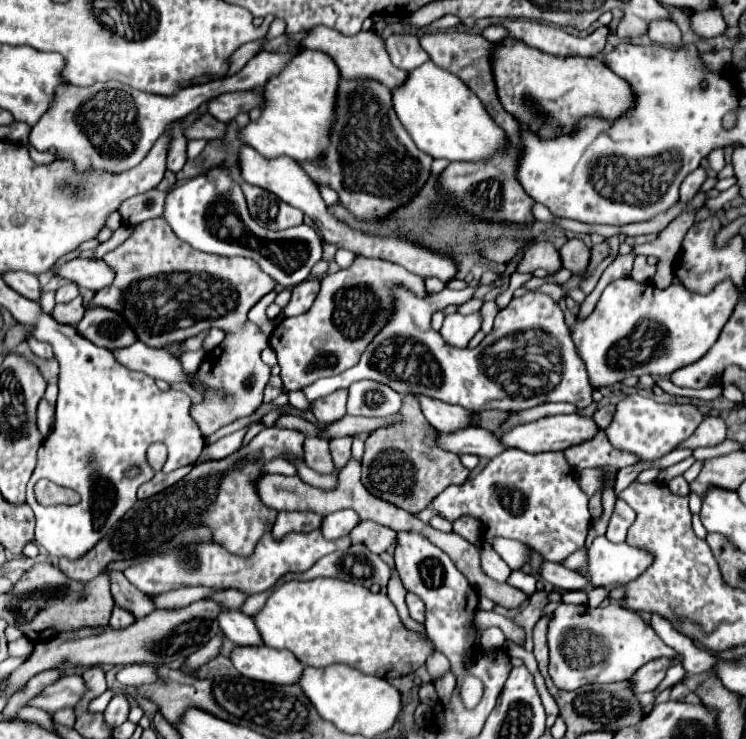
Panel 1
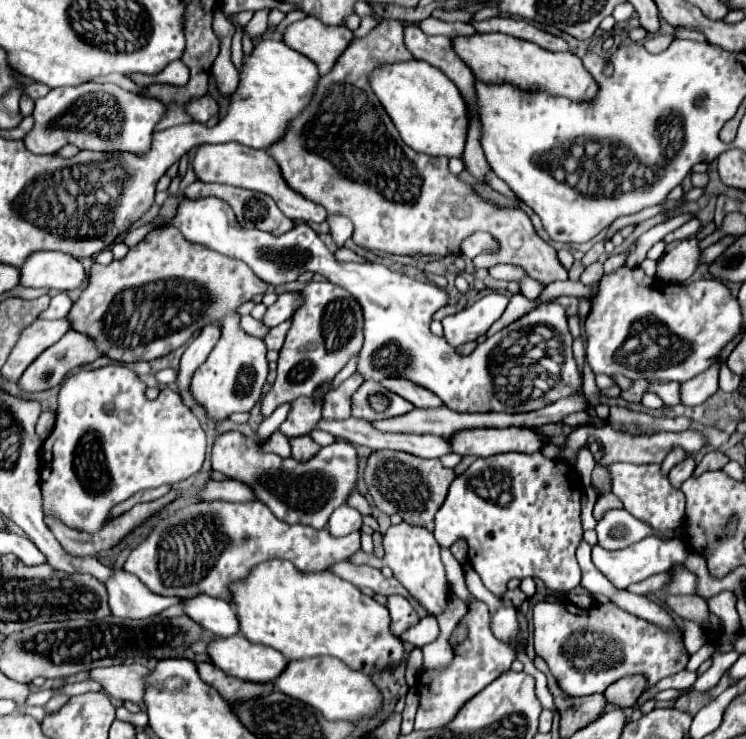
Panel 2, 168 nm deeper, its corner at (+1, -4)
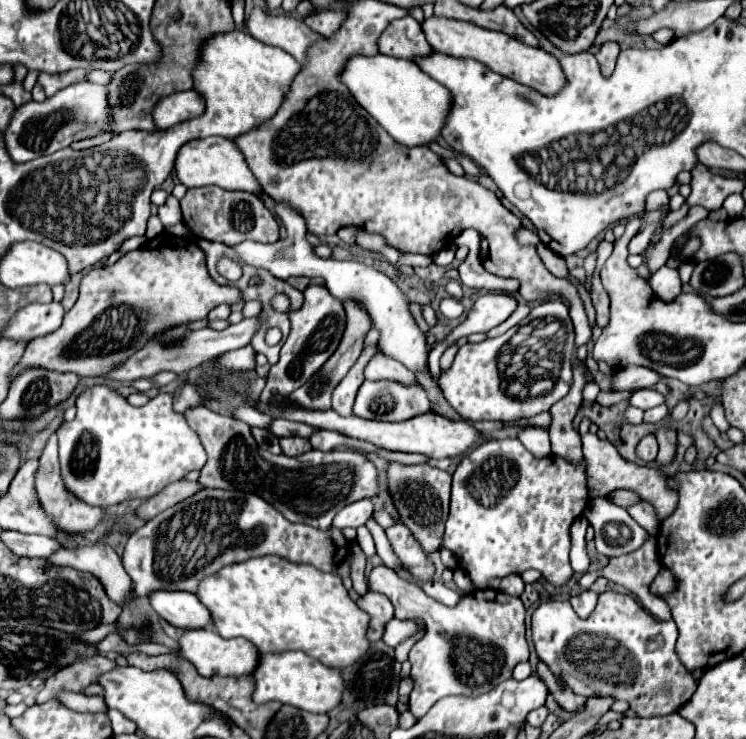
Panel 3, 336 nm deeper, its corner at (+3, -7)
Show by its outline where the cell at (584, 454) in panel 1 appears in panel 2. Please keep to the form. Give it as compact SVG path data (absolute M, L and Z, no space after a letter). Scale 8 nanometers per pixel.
M582 425L576 431L572 431L566 439L566 443L560 447L560 459L568 461L570 465L574 465L574 453L586 445L586 441L596 441L600 443L600 447L604 449L604 459L600 461L600 465L610 465L616 461L628 461L628 463L662 463L664 457L668 455L668 451L674 445L680 445L686 453L696 453L700 447L704 447L704 435L698 431L682 431L682 433L656 433L656 435L640 435L640 437L632 437L628 433L622 433L618 429L614 429L612 425L602 425L602 427L592 427L592 425Z

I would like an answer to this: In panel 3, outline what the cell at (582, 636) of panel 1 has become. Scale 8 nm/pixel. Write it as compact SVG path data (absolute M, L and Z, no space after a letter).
M604 592L598 598L594 612L588 618L580 618L570 602L544 602L532 614L532 640L538 658L578 696L614 696L630 702L630 708L638 716L664 716L676 712L696 692L696 680L688 674L686 666L676 654L678 628L676 624L656 620L646 612L634 596L620 592Z

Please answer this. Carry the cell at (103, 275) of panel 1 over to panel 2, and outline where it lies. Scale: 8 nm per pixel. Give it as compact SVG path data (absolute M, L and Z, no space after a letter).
M58 251L32 253L20 267L22 287L46 287L58 291L70 291L82 285L86 279L84 267L78 259Z

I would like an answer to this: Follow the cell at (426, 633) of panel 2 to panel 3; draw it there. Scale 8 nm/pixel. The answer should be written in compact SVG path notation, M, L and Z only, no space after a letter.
M394 618L394 620L390 620L390 622L386 624L386 632L384 632L384 638L382 638L382 640L384 640L388 646L396 648L400 642L404 642L406 638L418 634L420 630L422 630L422 626L416 624L414 620L398 620L398 618Z

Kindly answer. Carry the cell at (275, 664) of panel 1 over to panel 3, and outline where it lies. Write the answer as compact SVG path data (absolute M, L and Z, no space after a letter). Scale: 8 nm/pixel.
M212 628L186 630L180 638L180 654L190 660L202 676L250 676L260 664L258 648L244 638L222 638Z

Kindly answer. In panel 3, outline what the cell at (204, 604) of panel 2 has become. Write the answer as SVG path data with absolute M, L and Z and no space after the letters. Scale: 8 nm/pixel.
M156 592L150 596L152 608L172 626L184 630L212 626L212 612L200 602L196 594L188 592Z

